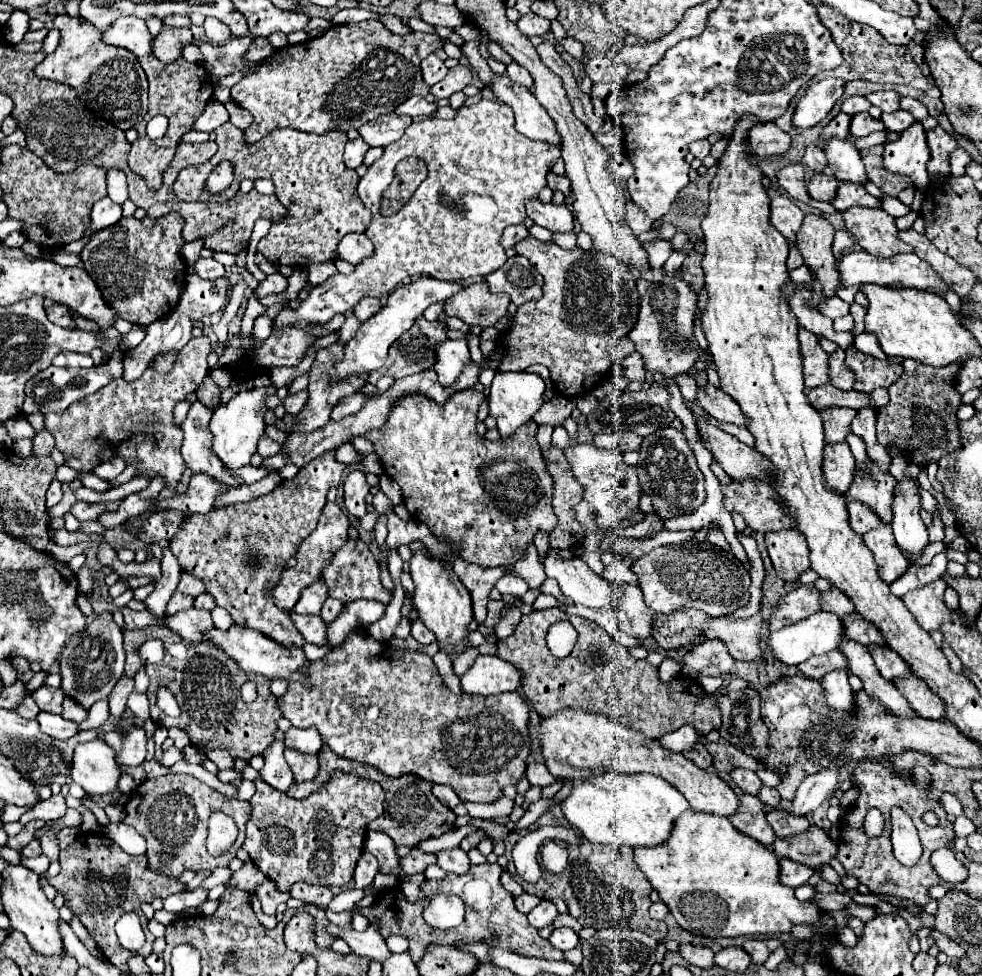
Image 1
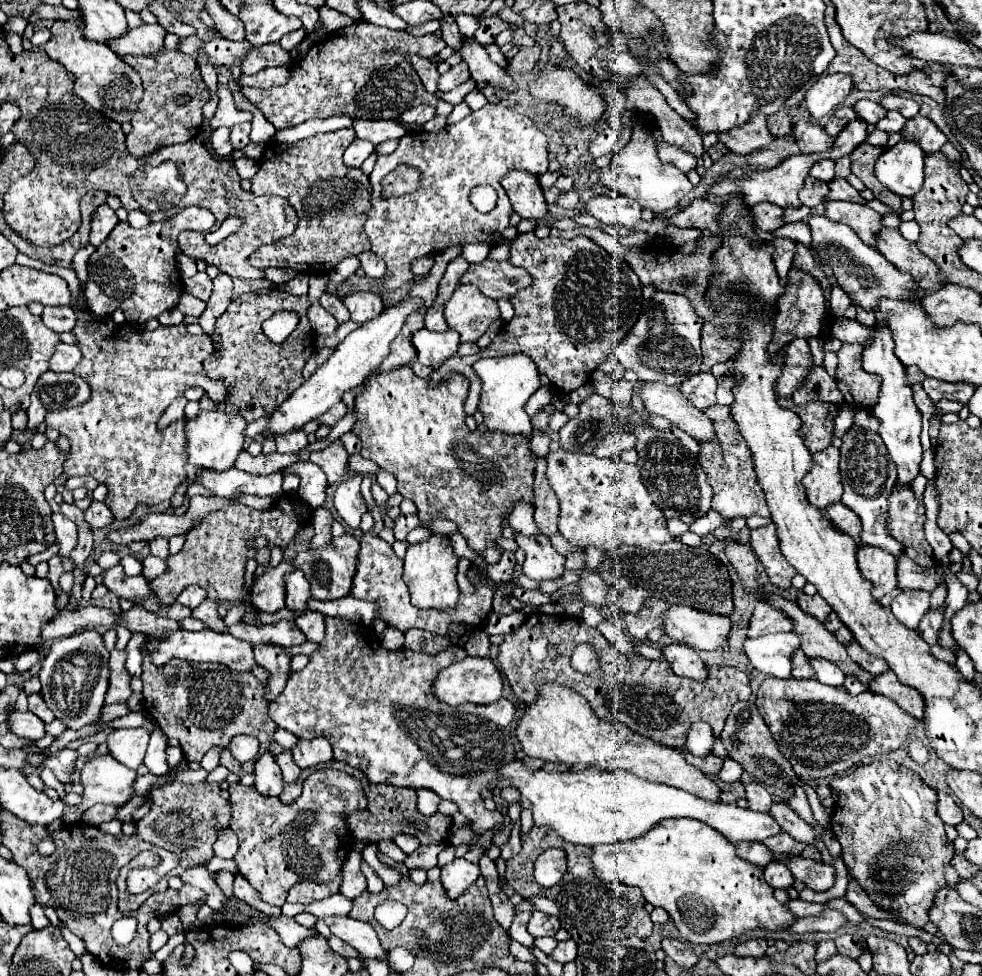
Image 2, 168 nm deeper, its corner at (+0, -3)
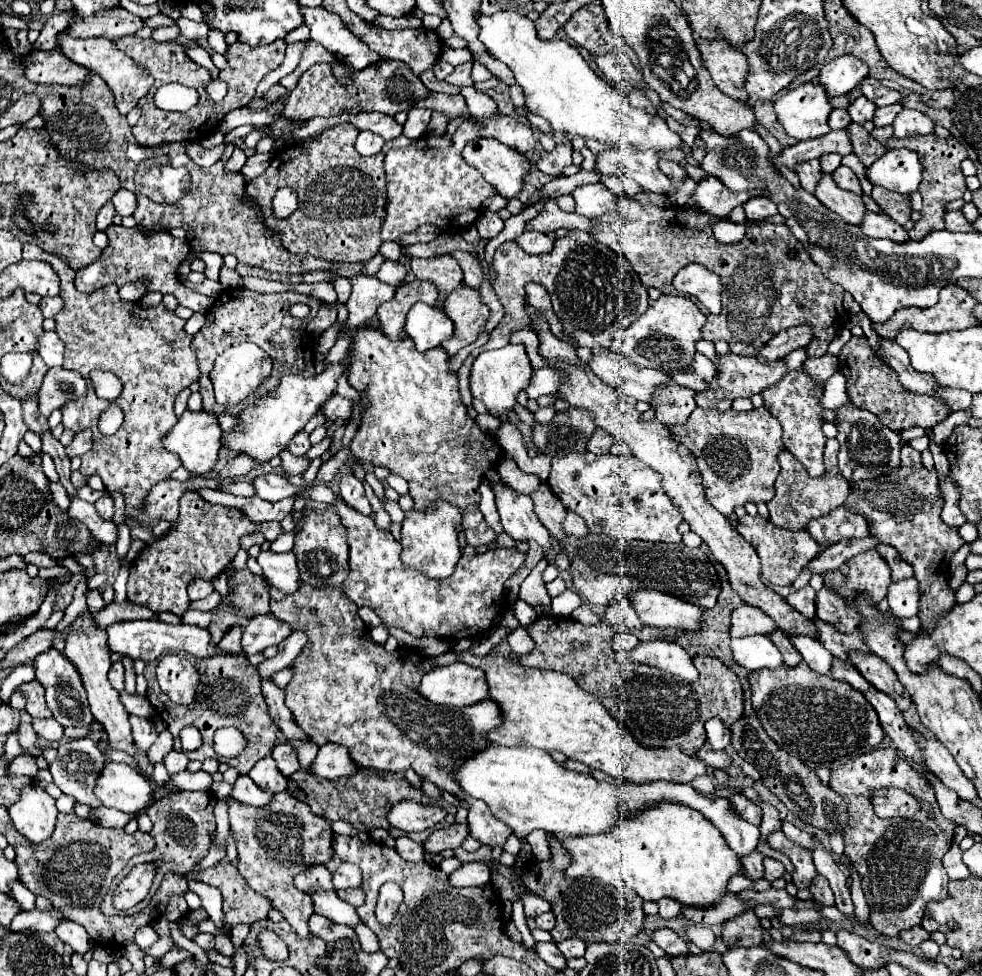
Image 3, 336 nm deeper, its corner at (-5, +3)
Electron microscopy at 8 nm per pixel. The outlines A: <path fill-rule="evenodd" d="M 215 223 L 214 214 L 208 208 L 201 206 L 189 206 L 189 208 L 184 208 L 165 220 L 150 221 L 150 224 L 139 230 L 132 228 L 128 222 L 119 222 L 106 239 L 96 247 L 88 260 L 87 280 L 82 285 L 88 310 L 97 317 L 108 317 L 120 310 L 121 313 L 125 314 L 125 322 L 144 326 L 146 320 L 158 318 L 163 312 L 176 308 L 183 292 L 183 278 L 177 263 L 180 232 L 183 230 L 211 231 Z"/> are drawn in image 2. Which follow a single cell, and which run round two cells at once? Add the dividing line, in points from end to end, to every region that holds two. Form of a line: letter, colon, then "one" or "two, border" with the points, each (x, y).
A: one

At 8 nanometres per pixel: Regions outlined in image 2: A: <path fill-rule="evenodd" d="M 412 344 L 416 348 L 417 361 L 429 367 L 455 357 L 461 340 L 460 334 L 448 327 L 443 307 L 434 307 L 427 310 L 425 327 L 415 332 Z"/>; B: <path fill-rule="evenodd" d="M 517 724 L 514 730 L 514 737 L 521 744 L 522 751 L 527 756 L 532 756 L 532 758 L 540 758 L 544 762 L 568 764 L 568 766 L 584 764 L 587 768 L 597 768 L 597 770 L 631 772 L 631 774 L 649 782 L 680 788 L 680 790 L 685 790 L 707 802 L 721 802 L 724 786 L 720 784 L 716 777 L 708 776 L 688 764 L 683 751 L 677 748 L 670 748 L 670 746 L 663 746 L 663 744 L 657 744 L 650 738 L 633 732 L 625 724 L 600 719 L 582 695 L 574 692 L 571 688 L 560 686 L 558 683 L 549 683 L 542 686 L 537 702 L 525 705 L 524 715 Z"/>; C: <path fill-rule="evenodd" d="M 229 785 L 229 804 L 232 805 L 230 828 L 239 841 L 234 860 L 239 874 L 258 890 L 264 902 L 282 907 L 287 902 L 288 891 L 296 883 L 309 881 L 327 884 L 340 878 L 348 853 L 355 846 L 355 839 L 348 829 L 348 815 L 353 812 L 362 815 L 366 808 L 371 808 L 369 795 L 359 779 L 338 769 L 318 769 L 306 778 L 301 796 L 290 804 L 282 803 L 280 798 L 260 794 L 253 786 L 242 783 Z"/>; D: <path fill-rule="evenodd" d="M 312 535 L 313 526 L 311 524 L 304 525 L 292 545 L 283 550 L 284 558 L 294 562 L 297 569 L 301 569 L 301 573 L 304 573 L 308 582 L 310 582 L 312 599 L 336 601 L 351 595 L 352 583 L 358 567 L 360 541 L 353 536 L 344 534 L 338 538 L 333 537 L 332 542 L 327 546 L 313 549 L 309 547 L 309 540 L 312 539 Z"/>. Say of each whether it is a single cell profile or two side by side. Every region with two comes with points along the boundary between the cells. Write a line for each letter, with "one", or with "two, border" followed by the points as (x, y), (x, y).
A: two, border (425, 328), (431, 331), (446, 331), (450, 329)
B: one
C: one
D: one

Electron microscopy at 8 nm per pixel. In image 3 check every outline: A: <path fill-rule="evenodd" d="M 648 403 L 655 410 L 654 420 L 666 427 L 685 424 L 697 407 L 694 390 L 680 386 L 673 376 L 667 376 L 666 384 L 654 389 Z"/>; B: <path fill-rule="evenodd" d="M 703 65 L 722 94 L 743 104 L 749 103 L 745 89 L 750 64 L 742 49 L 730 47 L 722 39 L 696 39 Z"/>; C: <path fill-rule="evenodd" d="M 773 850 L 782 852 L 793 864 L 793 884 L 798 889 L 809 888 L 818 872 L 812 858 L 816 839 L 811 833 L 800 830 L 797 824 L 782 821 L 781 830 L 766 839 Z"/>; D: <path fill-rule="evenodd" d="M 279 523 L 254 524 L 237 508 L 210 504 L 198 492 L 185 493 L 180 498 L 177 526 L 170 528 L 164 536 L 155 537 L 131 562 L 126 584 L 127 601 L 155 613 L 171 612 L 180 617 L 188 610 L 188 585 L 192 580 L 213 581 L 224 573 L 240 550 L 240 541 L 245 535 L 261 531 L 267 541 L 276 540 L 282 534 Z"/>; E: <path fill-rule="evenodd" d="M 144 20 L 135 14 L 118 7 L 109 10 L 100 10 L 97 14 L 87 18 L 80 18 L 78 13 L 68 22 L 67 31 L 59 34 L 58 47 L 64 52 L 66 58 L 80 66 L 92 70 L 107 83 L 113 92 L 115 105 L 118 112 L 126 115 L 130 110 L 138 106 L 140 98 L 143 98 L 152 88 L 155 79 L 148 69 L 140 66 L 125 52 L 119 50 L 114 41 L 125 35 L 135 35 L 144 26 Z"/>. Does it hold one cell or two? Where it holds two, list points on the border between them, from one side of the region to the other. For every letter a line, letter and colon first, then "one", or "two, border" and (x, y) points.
A: one
B: one
C: two, border (780, 831), (793, 842), (811, 852)
D: one
E: two, border (67, 31), (70, 35), (74, 36), (101, 36), (113, 41)

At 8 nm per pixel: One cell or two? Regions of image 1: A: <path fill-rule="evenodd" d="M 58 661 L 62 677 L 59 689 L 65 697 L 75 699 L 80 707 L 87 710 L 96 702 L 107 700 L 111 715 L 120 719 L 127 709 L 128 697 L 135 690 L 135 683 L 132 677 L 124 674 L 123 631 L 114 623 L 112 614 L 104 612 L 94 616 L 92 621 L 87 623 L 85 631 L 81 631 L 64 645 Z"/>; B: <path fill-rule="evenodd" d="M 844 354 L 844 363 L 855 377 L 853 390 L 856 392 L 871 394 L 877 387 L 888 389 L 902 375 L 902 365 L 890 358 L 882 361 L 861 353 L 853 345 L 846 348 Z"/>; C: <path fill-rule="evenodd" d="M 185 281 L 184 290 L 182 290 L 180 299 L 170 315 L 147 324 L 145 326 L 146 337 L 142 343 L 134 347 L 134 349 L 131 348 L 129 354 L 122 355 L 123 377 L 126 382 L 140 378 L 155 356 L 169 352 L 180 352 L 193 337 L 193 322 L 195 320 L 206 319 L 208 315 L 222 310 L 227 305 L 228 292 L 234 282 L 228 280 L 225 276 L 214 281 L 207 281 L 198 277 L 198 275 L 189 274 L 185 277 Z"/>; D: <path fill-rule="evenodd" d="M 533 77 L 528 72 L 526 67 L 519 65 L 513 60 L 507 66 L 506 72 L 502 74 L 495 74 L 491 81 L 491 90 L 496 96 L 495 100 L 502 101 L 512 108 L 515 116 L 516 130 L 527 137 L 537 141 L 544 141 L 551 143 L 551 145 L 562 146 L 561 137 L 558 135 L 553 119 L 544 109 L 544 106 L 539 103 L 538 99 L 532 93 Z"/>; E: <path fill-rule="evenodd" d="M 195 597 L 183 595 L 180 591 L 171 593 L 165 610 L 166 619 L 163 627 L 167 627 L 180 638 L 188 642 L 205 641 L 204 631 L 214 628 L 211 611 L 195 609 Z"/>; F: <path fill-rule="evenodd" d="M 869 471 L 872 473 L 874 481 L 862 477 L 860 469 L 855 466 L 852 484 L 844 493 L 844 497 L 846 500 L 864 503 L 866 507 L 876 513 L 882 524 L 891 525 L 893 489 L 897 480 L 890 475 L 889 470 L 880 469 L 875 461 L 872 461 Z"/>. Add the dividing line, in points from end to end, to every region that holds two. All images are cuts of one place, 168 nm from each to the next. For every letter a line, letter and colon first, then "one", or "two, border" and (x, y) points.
A: two, border (123, 673), (111, 689), (107, 699)
B: one
C: one
D: two, border (506, 72), (514, 82), (530, 89)
E: two, border (193, 606), (179, 611), (166, 616)
F: one

